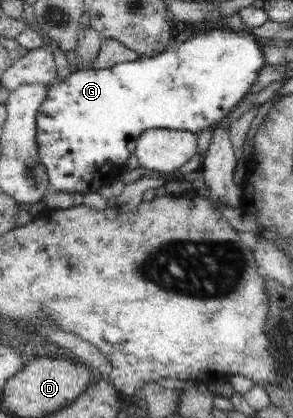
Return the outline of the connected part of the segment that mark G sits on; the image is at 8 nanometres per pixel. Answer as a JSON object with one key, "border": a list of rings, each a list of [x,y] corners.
{"border":[[[212,30],[207,37],[192,38],[191,40],[182,41],[178,52],[164,51],[154,57],[144,57],[136,59],[134,62],[122,62],[116,66],[108,67],[104,70],[95,70],[92,66],[89,68],[74,71],[64,77],[61,81],[47,88],[46,96],[40,103],[35,116],[35,133],[36,133],[36,152],[39,156],[41,164],[45,168],[47,179],[50,186],[57,192],[65,192],[66,194],[96,194],[101,183],[116,181],[120,178],[120,174],[124,171],[128,158],[135,153],[135,146],[139,139],[145,134],[146,130],[152,129],[168,129],[168,130],[184,130],[196,133],[198,130],[208,128],[212,124],[219,122],[226,117],[230,110],[242,100],[247,90],[253,85],[254,79],[258,76],[261,68],[266,65],[264,62],[263,52],[257,45],[256,36],[247,33],[238,33],[231,31],[230,34],[216,32]]]}

